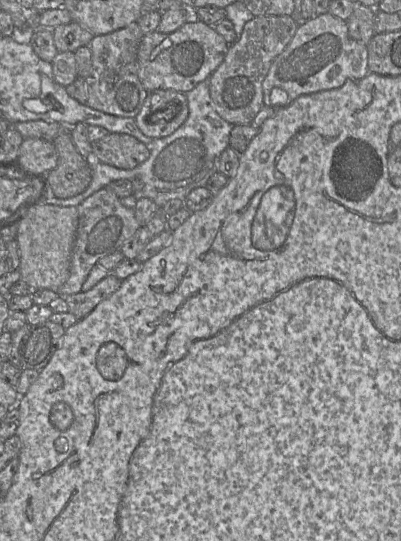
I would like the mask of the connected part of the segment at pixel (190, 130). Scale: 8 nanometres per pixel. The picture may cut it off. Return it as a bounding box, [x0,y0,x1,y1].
[44,79,234,207]

